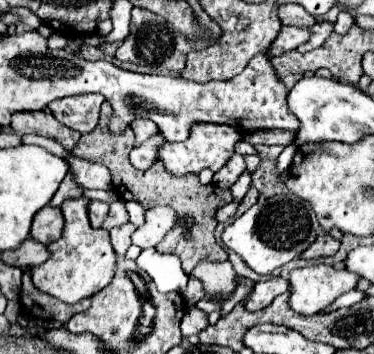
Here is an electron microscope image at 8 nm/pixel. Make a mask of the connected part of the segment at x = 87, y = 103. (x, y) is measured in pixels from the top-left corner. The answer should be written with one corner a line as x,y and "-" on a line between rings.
79,94
61,100
53,100
47,108
57,120
81,134
91,132
99,120
99,106
105,98
101,94

